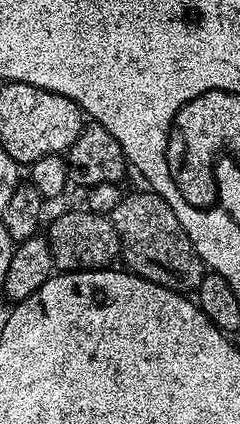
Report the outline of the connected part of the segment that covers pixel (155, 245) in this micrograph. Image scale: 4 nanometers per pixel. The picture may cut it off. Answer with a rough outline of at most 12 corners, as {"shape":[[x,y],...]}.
{"shape":[[131,193],[109,214],[130,272],[194,294],[205,272],[173,207]]}

